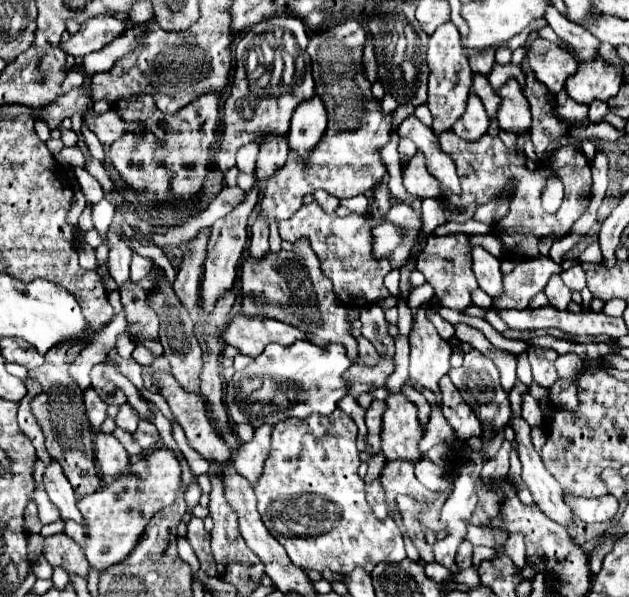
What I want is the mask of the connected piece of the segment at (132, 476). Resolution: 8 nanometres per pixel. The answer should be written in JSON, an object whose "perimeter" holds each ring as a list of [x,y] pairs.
{"perimeter":[[[157,448],[151,450],[147,458],[139,460],[131,466],[129,474],[119,476],[117,480],[109,480],[101,492],[85,496],[77,502],[85,524],[77,526],[75,522],[65,522],[65,534],[75,540],[85,552],[85,558],[93,570],[107,570],[115,562],[127,558],[127,554],[135,548],[135,542],[141,538],[149,518],[171,506],[181,488],[181,462],[173,450]]]}

